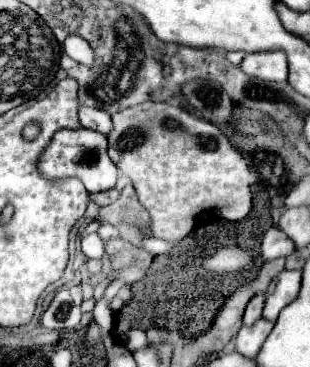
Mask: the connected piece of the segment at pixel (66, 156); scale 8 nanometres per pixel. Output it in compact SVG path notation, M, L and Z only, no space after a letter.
M61 129L53 135L51 143L41 151L37 169L43 179L59 181L67 177L77 177L83 181L87 193L101 193L115 187L117 167L107 155L107 137L91 129Z

